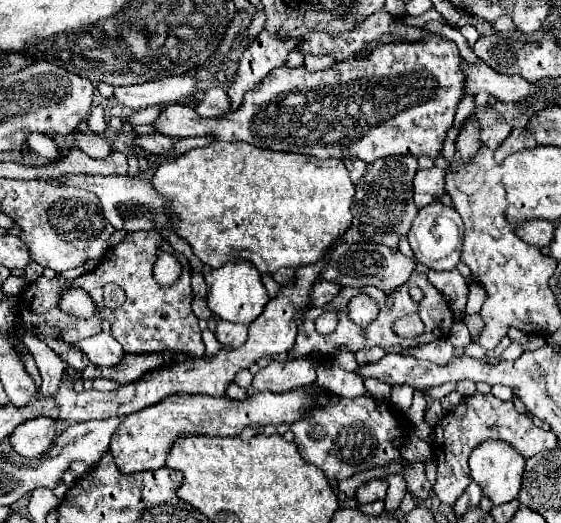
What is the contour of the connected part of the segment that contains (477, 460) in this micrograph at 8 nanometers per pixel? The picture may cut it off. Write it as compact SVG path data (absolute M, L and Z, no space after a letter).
M484 440L470 454L470 476L482 486L484 496L488 496L494 504L504 504L518 498L520 480L524 472L524 456L518 454L504 440Z

